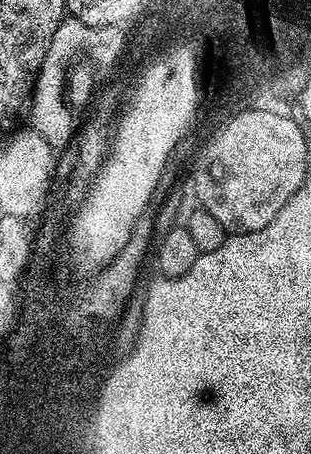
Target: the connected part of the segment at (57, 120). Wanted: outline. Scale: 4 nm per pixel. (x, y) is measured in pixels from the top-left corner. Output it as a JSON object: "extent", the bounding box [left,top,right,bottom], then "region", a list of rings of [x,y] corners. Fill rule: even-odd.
{"extent":[27,18,94,150],"region":[[[72,18],[62,20],[49,43],[45,61],[37,75],[37,83],[33,85],[31,107],[27,112],[27,116],[33,119],[32,131],[40,134],[55,150],[68,148],[74,139],[73,115],[75,114],[67,99],[67,81],[71,69],[82,59],[81,51],[85,49],[85,44],[94,39],[94,29],[88,28],[83,22]]]}

